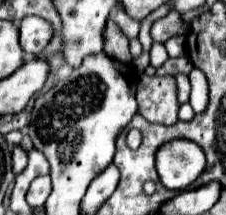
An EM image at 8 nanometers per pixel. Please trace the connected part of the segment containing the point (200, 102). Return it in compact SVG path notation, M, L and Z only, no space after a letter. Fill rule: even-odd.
M191 70L189 74L189 82L191 82L191 100L189 104L193 106L193 110L197 114L205 112L207 110L207 80L203 78L203 72L201 70Z

